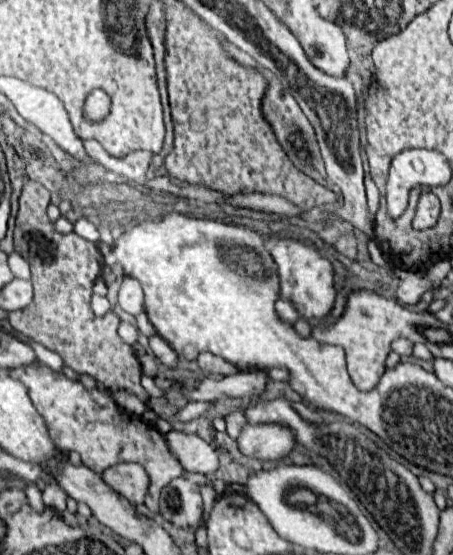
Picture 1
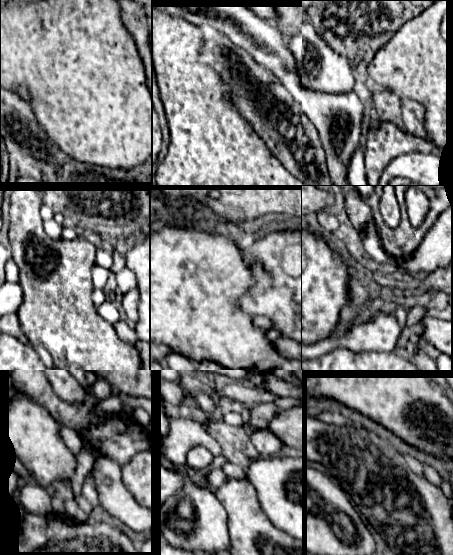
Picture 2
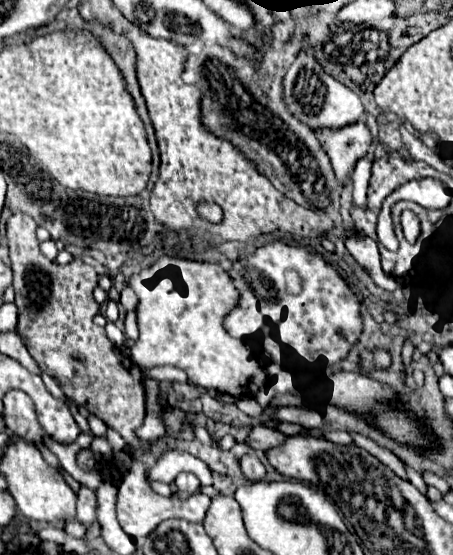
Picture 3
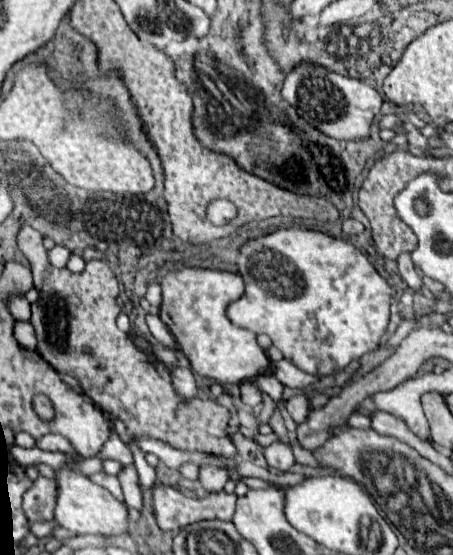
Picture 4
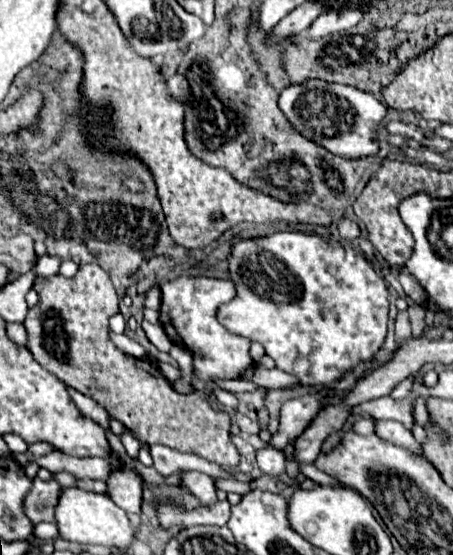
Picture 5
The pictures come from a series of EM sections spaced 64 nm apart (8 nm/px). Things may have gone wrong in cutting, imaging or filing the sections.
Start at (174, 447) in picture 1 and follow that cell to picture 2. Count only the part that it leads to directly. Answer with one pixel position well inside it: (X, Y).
(200, 458)

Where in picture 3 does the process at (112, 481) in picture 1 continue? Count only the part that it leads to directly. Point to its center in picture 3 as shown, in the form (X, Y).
(140, 510)

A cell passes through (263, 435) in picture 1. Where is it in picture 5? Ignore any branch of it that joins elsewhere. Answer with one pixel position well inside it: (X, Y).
(271, 461)

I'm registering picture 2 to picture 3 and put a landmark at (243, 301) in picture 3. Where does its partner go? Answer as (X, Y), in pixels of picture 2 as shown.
(245, 279)

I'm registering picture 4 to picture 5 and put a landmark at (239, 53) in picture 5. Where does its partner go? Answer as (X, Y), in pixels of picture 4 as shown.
(241, 47)

